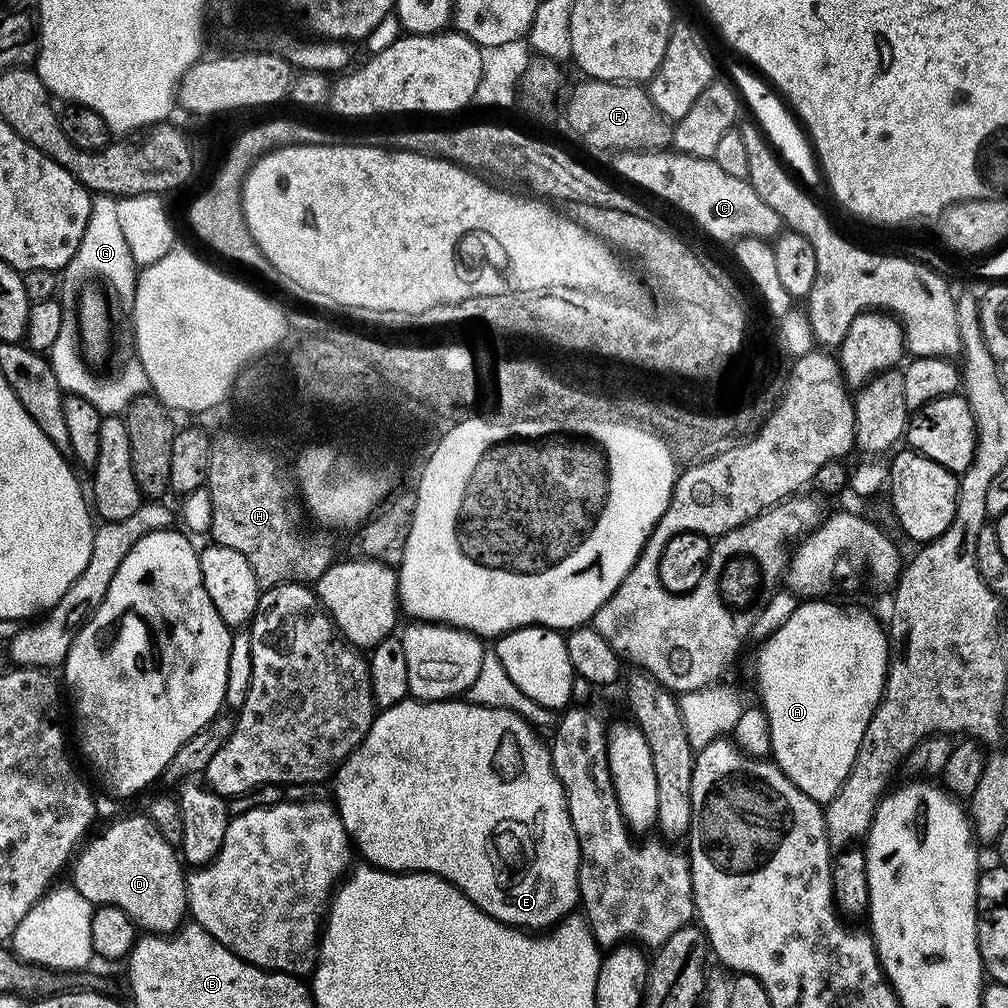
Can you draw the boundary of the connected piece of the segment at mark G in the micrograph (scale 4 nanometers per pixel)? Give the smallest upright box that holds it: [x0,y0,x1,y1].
[48,193,151,416]

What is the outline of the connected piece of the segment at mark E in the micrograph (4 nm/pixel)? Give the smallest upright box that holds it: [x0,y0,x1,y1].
[334,698,580,934]

